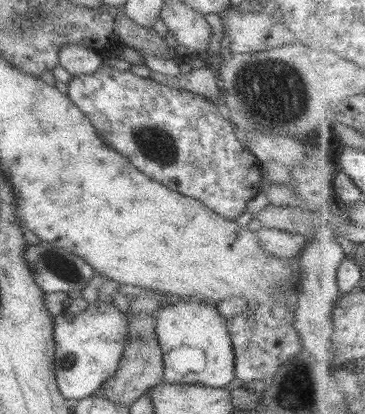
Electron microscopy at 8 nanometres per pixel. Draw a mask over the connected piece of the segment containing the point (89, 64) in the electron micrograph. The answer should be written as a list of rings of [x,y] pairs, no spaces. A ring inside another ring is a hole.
[[[78,43],[64,45],[59,52],[59,65],[74,76],[91,75],[101,69],[103,60],[101,55],[88,47]]]

